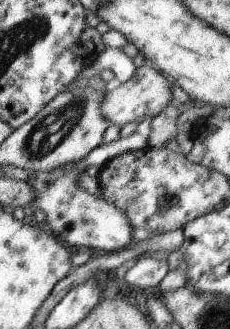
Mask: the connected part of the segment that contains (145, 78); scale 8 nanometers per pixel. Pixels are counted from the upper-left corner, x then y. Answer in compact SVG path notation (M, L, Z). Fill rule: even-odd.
M145 64L137 67L135 73L112 91L106 91L99 111L109 125L121 127L127 123L139 123L143 119L152 119L159 115L173 101L171 84L156 70Z

